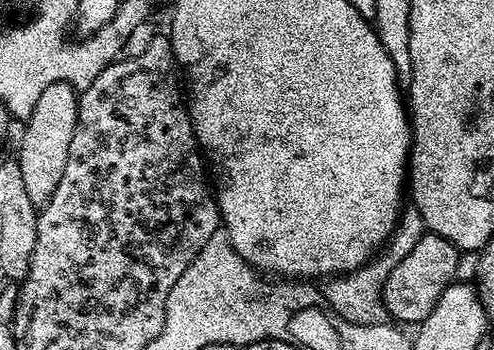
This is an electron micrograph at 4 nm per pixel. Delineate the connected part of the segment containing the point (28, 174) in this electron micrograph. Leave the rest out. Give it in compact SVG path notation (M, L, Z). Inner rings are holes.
M53 84L40 94L36 110L24 121L22 141L18 144L16 161L21 177L24 178L25 191L32 202L41 206L47 204L60 186L64 165L68 163L68 146L72 146L72 134L78 121L79 93L71 84Z

